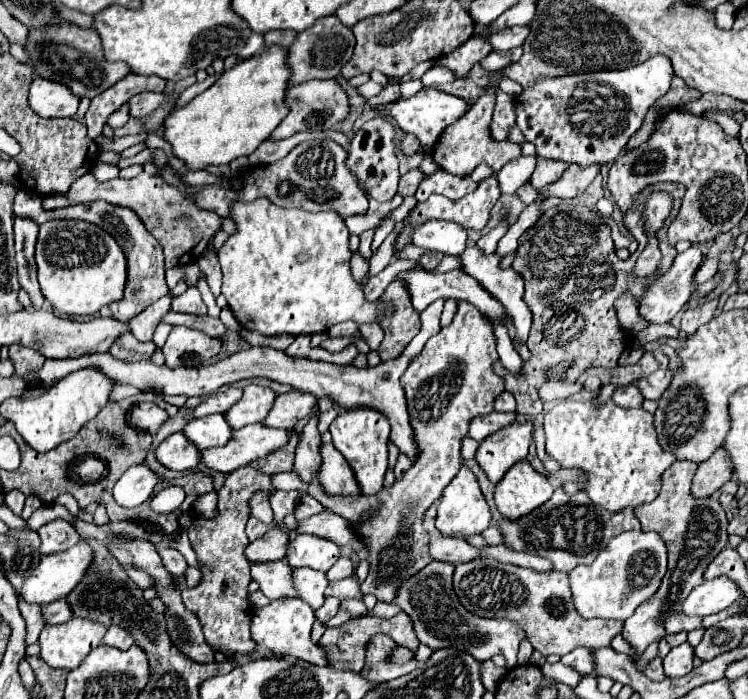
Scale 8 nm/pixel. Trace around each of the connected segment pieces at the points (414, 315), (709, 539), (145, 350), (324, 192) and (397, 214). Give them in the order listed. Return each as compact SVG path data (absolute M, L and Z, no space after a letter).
M393 281L379 301L393 307L393 313L389 313L387 319L379 321L381 329L385 331L385 337L379 345L379 357L385 363L389 359L397 359L403 353L409 341L417 335L421 323L419 313L413 311L413 305L409 303L409 293L405 291L405 285L401 281Z
M685 461L673 463L663 473L661 491L657 499L653 503L647 503L645 507L635 509L641 521L641 529L657 531L665 541L667 555L669 555L669 569L667 575L663 577L661 587L657 589L657 595L653 595L653 599L647 599L643 605L639 605L637 611L625 621L623 627L623 637L639 653L643 653L647 645L651 645L657 639L663 639L669 633L705 629L699 617L681 615L681 603L691 593L691 589L703 583L705 567L727 545L727 517L717 499L693 499L689 495L695 469L697 469L695 463L685 463Z
M123 333L109 349L111 355L115 355L117 359L125 359L125 361L133 361L133 359L149 359L155 351L155 345L149 343L141 343L137 339L133 339L133 335Z
M329 139L319 141L305 141L299 143L285 159L271 163L271 165L259 165L245 173L243 189L223 189L217 185L205 185L199 189L199 193L193 197L197 199L199 207L211 209L221 217L231 217L231 205L233 201L251 203L259 197L267 197L273 205L283 209L305 209L305 211L335 211L339 217L347 219L351 215L363 215L367 213L367 197L357 187L355 175L347 169L347 151Z
M414 196L406 197L403 203L397 209L387 214L385 218L391 218L395 222L401 221L415 209L415 205L417 205L417 199Z

